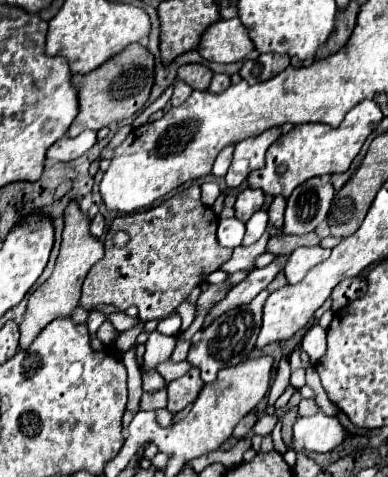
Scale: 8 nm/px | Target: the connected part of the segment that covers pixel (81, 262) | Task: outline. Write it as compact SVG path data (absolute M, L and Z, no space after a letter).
M71 203L65 209L65 229L63 229L63 241L61 241L61 249L59 249L59 257L55 263L55 269L51 273L51 277L39 285L31 295L29 295L29 305L25 311L25 319L19 325L21 327L21 349L27 349L35 337L57 317L61 315L71 315L71 311L77 307L79 297L81 297L81 285L83 279L87 277L89 269L103 259L103 243L99 239L93 239L93 235L89 233L89 217L81 213L79 203Z

